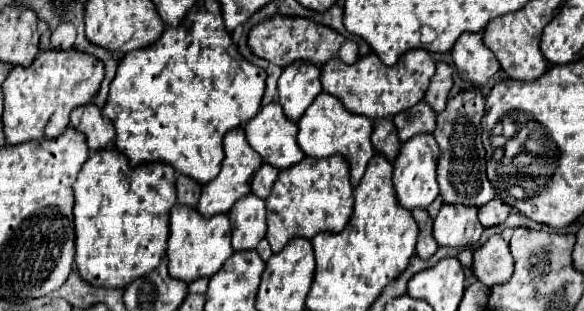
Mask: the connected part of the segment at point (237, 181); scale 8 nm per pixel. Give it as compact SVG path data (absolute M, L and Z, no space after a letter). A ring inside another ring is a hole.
M236 128L236 130L230 130L226 136L224 136L224 160L222 160L222 170L220 174L210 180L208 184L202 186L202 198L196 206L196 210L204 216L204 218L212 218L216 214L228 214L232 204L236 200L240 200L242 196L250 194L252 192L252 186L250 186L250 180L252 176L256 174L256 170L262 166L260 162L260 154L256 154L256 150L252 150L252 146L248 146L246 142L246 136L244 136L244 130L242 128Z

